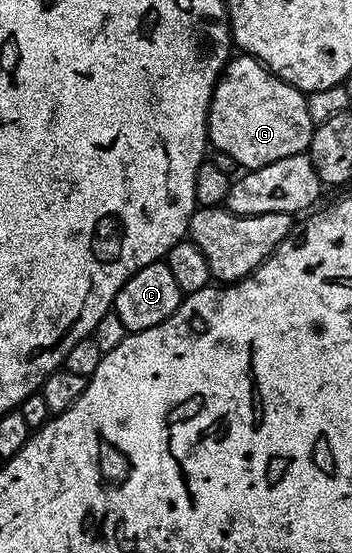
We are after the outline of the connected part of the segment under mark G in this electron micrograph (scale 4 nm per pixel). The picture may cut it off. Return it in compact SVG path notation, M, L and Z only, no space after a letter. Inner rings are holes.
M239 52L224 66L209 104L207 140L215 150L233 156L244 171L304 153L315 127L309 120L307 94L272 74L256 58Z

